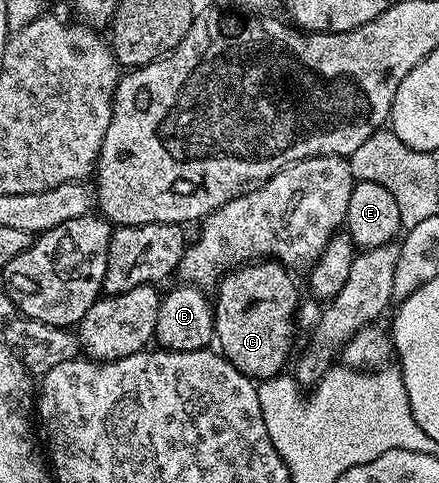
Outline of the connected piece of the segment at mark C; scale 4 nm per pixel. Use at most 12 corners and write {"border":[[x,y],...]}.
{"border":[[287,265],[216,285],[214,340],[255,382],[279,375],[300,299]]}

